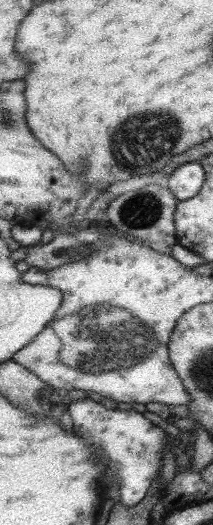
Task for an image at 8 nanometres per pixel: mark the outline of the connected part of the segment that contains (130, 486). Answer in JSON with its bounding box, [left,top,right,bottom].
[66,399,174,507]

